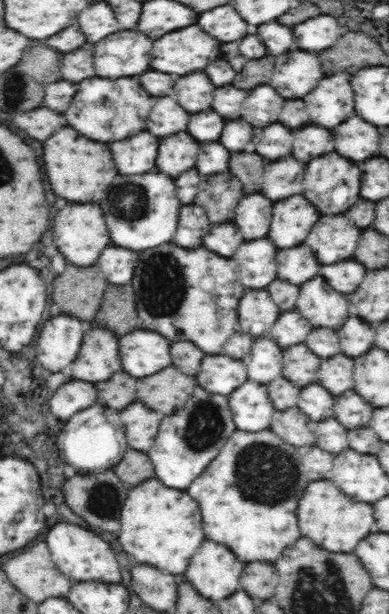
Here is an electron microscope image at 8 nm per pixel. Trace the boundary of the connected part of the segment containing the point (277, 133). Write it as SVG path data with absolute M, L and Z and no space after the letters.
M272 123L264 129L254 129L254 147L256 153L264 159L280 159L292 155L292 143L294 137L290 129L286 129L280 123Z

